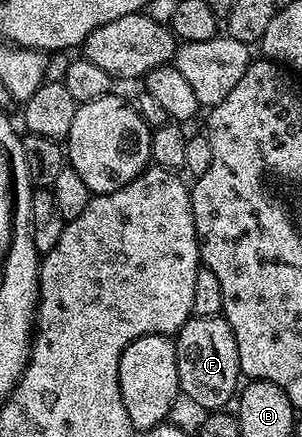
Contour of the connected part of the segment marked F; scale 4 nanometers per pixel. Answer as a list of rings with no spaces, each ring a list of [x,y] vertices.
[[[192,315],[182,325],[174,338],[177,351],[177,379],[184,398],[188,397],[195,405],[200,405],[203,411],[219,411],[232,404],[237,390],[241,385],[239,372],[239,356],[237,355],[237,339],[233,339],[233,331],[224,317],[196,317]]]

